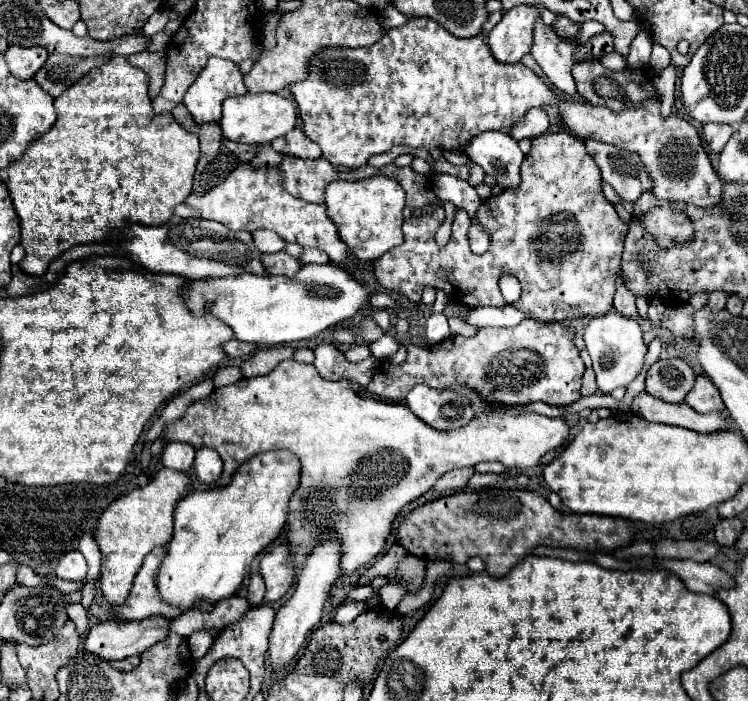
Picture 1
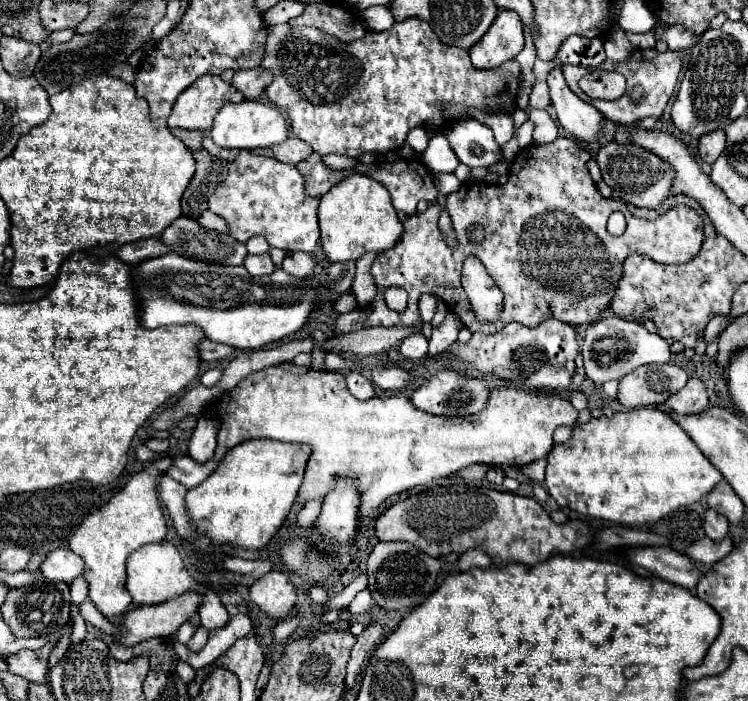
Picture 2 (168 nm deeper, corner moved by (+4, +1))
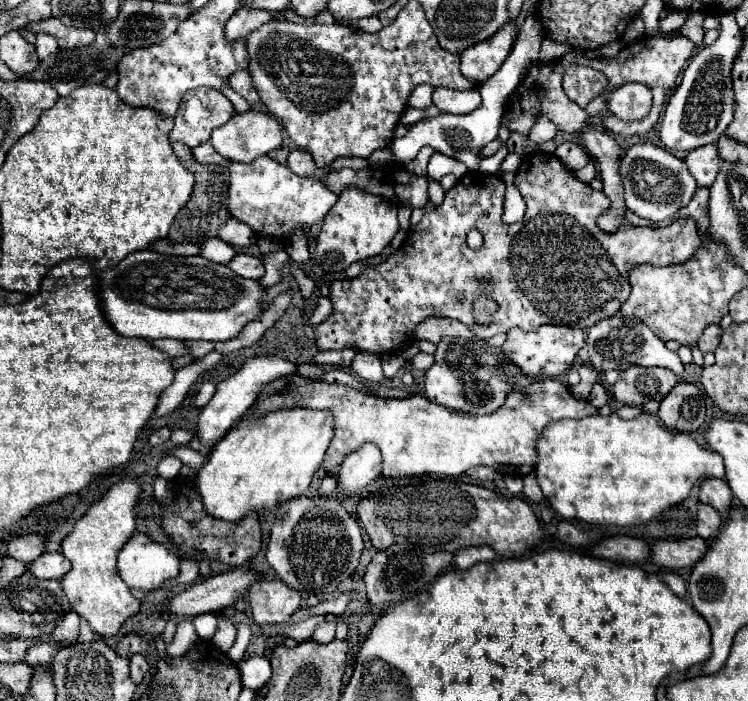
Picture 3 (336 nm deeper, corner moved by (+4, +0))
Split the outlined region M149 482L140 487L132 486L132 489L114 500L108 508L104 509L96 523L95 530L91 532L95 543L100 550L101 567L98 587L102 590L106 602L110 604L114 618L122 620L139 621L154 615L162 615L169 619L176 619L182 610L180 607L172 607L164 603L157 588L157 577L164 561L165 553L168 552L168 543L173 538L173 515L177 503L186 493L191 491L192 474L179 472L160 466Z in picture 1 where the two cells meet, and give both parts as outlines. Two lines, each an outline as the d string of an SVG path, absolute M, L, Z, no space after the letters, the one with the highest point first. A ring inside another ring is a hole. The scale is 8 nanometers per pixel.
M160 466L157 469L156 478L154 474L149 482L140 487L132 486L132 489L124 493L117 500L114 500L108 508L104 509L100 518L96 523L95 530L91 532L95 543L100 550L101 567L98 587L102 590L106 602L112 607L118 607L127 600L130 589L133 585L133 580L142 567L145 557L153 548L168 545L173 538L173 515L177 503L183 498L186 493L191 491L192 474L187 472L179 472Z
M167 545L153 548L145 557L142 567L138 570L130 589L127 600L118 607L113 607L114 618L139 621L154 615L162 615L176 619L182 610L164 603L157 588L157 577L164 561Z

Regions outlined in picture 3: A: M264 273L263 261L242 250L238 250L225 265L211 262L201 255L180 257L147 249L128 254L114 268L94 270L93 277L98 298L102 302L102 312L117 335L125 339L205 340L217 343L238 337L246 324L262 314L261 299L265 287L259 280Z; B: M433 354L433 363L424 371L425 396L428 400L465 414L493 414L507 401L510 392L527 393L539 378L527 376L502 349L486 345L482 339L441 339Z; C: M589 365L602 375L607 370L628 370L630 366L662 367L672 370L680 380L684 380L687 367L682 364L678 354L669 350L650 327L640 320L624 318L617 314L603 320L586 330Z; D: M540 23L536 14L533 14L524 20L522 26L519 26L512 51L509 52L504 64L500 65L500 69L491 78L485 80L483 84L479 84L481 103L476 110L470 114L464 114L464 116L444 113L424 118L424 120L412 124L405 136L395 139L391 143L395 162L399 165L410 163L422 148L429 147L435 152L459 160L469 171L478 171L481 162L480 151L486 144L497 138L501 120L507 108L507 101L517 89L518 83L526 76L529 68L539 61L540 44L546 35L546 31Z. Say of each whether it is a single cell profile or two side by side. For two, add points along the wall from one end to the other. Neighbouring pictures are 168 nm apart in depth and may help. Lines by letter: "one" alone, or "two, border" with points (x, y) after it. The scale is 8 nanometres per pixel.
A: two, border (224, 265), (227, 265), (241, 277), (258, 281)
B: one
C: one
D: one

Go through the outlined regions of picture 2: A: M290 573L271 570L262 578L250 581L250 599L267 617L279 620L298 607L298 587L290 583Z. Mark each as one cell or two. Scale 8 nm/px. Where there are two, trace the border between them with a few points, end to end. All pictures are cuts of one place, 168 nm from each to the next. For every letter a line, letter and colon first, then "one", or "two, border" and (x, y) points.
A: one

